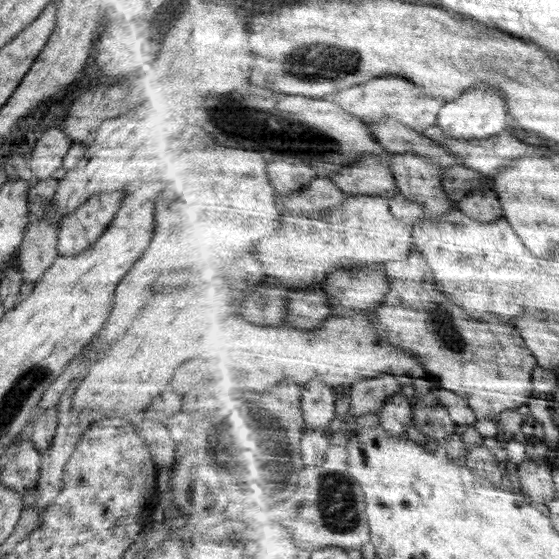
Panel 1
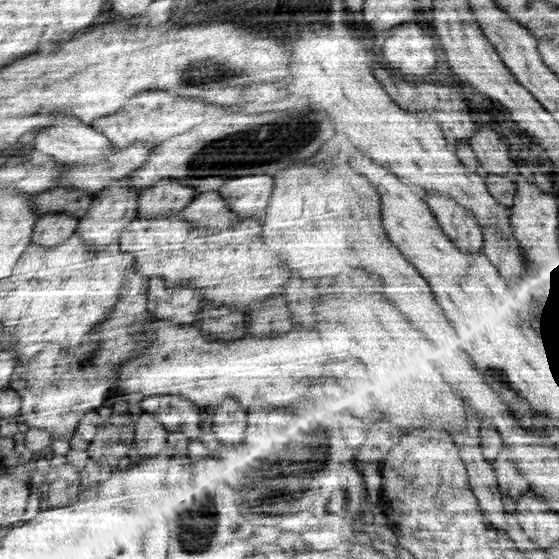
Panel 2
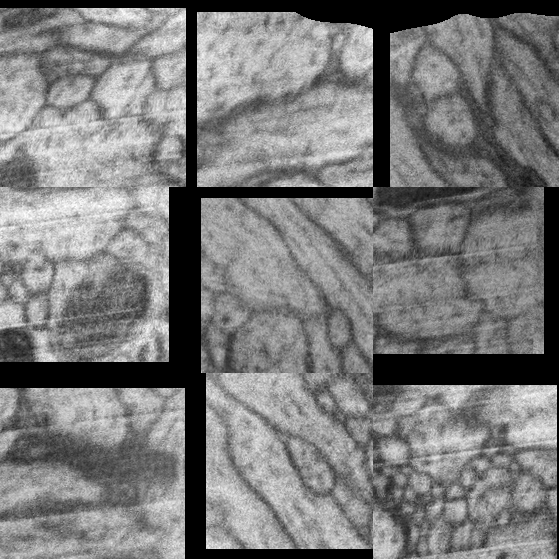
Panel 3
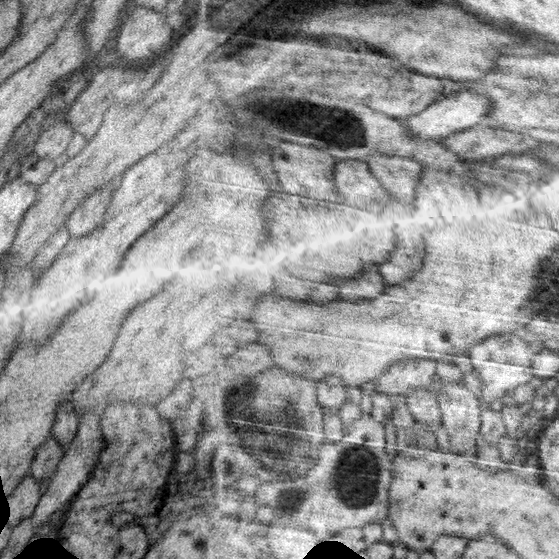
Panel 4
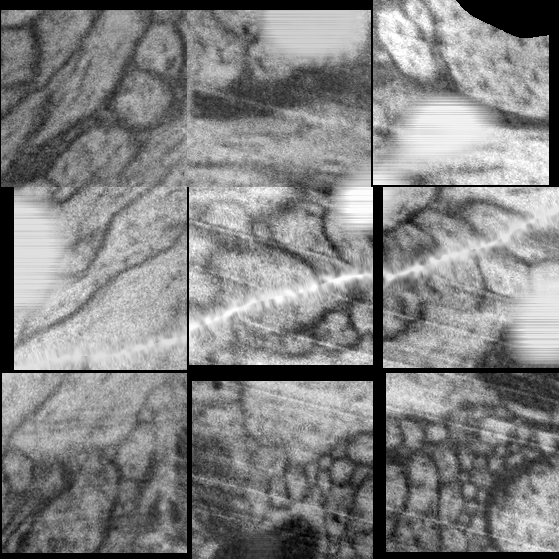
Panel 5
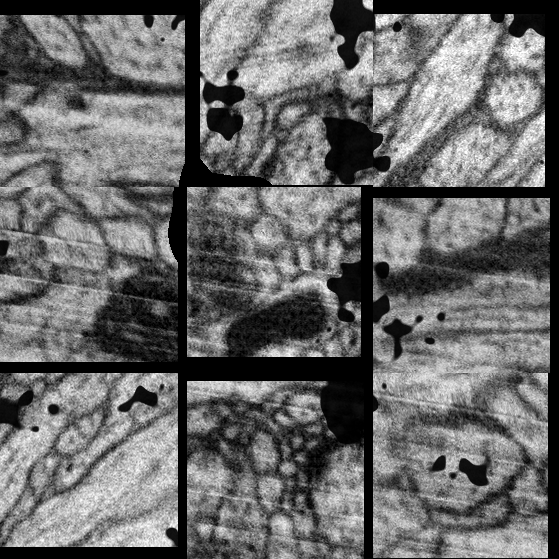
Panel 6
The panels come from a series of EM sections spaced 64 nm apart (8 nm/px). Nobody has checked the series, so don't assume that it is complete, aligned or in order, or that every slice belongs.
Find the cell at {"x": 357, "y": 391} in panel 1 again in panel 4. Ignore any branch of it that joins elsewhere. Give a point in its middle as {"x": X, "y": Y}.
{"x": 406, "y": 376}

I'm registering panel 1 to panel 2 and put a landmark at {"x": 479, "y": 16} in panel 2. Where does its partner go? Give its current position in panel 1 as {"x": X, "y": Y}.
{"x": 57, "y": 23}

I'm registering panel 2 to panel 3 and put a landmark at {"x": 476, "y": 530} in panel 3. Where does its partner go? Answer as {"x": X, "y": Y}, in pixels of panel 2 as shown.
{"x": 100, "y": 482}

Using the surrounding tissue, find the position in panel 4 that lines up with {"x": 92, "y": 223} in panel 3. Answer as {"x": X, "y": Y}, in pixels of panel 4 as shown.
{"x": 282, "y": 336}

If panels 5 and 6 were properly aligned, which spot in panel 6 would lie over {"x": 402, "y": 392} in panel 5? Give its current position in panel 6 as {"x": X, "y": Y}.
{"x": 29, "y": 357}

